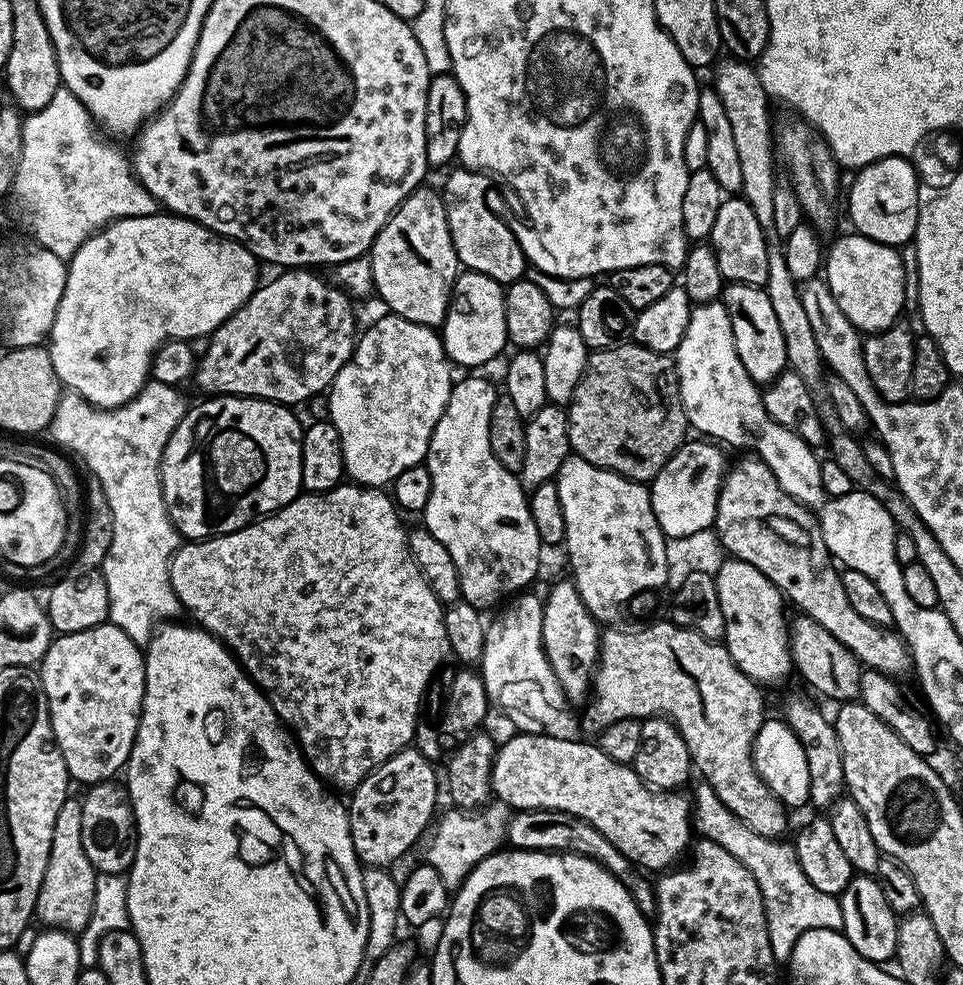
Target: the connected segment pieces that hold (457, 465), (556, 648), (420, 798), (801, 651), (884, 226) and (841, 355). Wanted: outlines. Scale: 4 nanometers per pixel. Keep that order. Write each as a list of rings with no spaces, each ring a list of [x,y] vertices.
[[[468,374],[465,380],[457,379],[450,390],[450,398],[446,402],[446,410],[442,410],[442,418],[438,418],[438,426],[434,426],[434,434],[430,438],[430,446],[428,447],[428,455],[426,463],[430,470],[430,502],[426,502],[422,513],[423,527],[434,538],[438,538],[438,542],[442,542],[442,546],[446,546],[450,558],[454,558],[454,566],[458,570],[458,578],[460,579],[460,595],[463,603],[473,604],[475,608],[487,610],[495,606],[499,600],[507,601],[513,594],[523,593],[528,583],[536,576],[536,571],[540,568],[540,551],[542,545],[538,538],[538,530],[534,530],[534,518],[530,518],[530,510],[528,509],[528,496],[526,490],[520,485],[517,473],[506,470],[506,466],[502,466],[502,462],[498,462],[498,458],[494,458],[494,450],[490,450],[490,410],[494,410],[494,402],[498,395],[498,388],[491,384],[486,377],[480,376],[484,374]]]
[[[571,579],[560,580],[543,601],[544,617],[542,618],[541,642],[546,658],[557,675],[558,682],[568,702],[583,701],[586,694],[591,693],[592,678],[596,675],[596,661],[600,658],[601,629],[598,622],[586,610],[582,598],[578,594]]]
[[[409,746],[382,762],[358,787],[351,789],[352,801],[349,799],[346,804],[348,825],[361,865],[388,868],[416,843],[421,843],[437,815],[436,772],[432,768],[435,768],[433,761],[426,759],[415,746]]]
[[[800,614],[797,620],[791,621],[788,629],[788,645],[792,651],[792,667],[795,675],[801,676],[810,687],[816,692],[821,692],[828,700],[836,700],[835,702],[852,702],[860,695],[860,674],[862,665],[860,659],[853,652],[846,650],[846,646],[842,646],[842,642],[838,642],[838,638],[834,638],[834,634],[830,634],[830,630],[826,630],[823,626],[818,626],[818,622],[814,622],[814,618]]]
[[[884,156],[881,160],[872,160],[852,180],[852,189],[847,189],[848,216],[852,219],[852,228],[861,236],[874,242],[893,246],[905,246],[913,243],[918,226],[918,190],[921,182],[916,174],[915,163],[904,156]]]
[[[816,277],[807,280],[801,285],[800,297],[802,298],[806,314],[809,316],[810,326],[813,328],[814,338],[820,356],[823,358],[827,369],[835,376],[842,378],[842,382],[849,386],[854,394],[861,398],[874,396],[878,390],[869,372],[870,366],[865,362],[863,337],[861,332],[848,320],[838,303],[832,296],[825,279]]]

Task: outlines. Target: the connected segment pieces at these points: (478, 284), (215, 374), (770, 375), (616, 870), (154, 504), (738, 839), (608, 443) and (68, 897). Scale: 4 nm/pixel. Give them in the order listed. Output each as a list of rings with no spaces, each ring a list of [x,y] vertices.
[[[471,270],[461,271],[456,277],[456,285],[452,288],[452,300],[448,304],[448,313],[442,325],[442,339],[444,353],[453,365],[468,368],[464,370],[480,370],[483,364],[488,364],[508,344],[508,331],[506,330],[506,310],[504,309],[505,285],[499,284],[481,272]]]
[[[294,268],[281,271],[269,284],[261,283],[252,297],[222,326],[218,326],[207,341],[208,349],[199,357],[194,373],[194,384],[204,394],[225,396],[257,396],[276,404],[303,405],[331,388],[338,370],[346,366],[356,349],[358,327],[353,301],[343,288],[331,279],[323,280],[319,271]]]
[[[728,284],[722,293],[722,302],[726,306],[726,314],[730,314],[730,330],[734,330],[734,346],[738,350],[738,358],[742,358],[742,366],[746,366],[746,374],[755,380],[757,385],[768,383],[788,368],[786,358],[786,342],[782,342],[782,329],[778,327],[778,317],[774,314],[774,306],[770,306],[770,298],[764,288],[755,288],[749,284]]]
[[[516,810],[508,820],[507,843],[513,849],[522,852],[573,852],[591,860],[597,860],[610,874],[617,876],[626,886],[626,890],[634,898],[638,910],[643,916],[652,918],[656,914],[656,889],[653,881],[647,880],[645,873],[637,865],[606,838],[606,834],[594,830],[590,822],[580,820],[574,814],[566,814],[558,810]]]
[[[149,379],[130,402],[117,408],[96,408],[77,392],[68,390],[61,395],[50,425],[50,433],[57,440],[55,443],[69,453],[77,452],[84,459],[87,471],[96,476],[98,482],[102,482],[106,502],[110,502],[110,514],[114,514],[114,538],[102,565],[102,575],[110,598],[108,620],[141,646],[149,644],[158,626],[175,621],[179,617],[176,615],[182,612],[180,599],[170,586],[170,562],[182,543],[182,537],[168,517],[160,485],[160,463],[166,442],[170,442],[170,434],[174,434],[178,422],[182,422],[190,407],[190,400],[180,391],[177,385]]]
[[[697,783],[696,793],[691,793],[692,826],[697,837],[718,842],[722,850],[734,854],[746,870],[758,882],[758,890],[762,894],[764,913],[770,934],[770,950],[778,962],[786,962],[794,950],[794,942],[806,930],[819,928],[842,929],[842,910],[837,897],[822,894],[810,883],[810,878],[802,874],[802,866],[796,857],[796,849],[791,843],[784,844],[783,839],[771,840],[762,838],[762,834],[754,834],[750,826],[746,826],[726,806],[722,806],[722,798],[714,794],[714,790],[706,783]]]
[[[635,342],[589,351],[582,378],[566,407],[572,452],[594,466],[617,472],[628,480],[651,482],[685,443],[690,432],[680,397],[675,359],[669,353],[655,352]]]
[[[69,798],[62,802],[62,810],[58,810],[58,814],[54,818],[54,838],[50,842],[50,858],[46,862],[46,874],[42,874],[42,886],[38,890],[38,898],[36,899],[36,911],[34,913],[37,921],[41,920],[44,928],[61,928],[63,932],[71,932],[79,934],[83,932],[84,927],[90,922],[90,910],[94,910],[94,882],[98,873],[96,867],[90,862],[90,858],[86,858],[86,849],[82,847],[82,803],[79,799]]]

